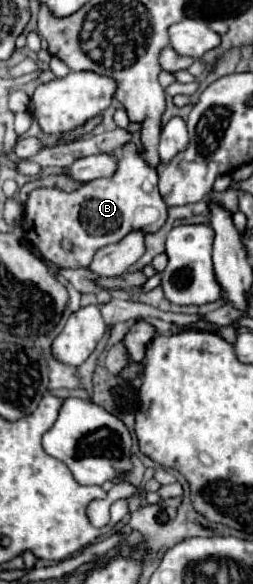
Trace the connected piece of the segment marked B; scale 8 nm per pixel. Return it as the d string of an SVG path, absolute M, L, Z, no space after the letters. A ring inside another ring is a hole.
M127 142L117 156L117 170L113 176L85 182L73 192L61 192L55 188L33 190L25 208L25 234L41 258L63 268L89 266L99 248L119 242L137 228L137 212L141 206L151 206L151 224L143 226L141 230L157 232L165 224L167 206L159 194L157 180L157 168L145 162L143 152L133 142ZM63 240L71 242L71 250L61 246Z

